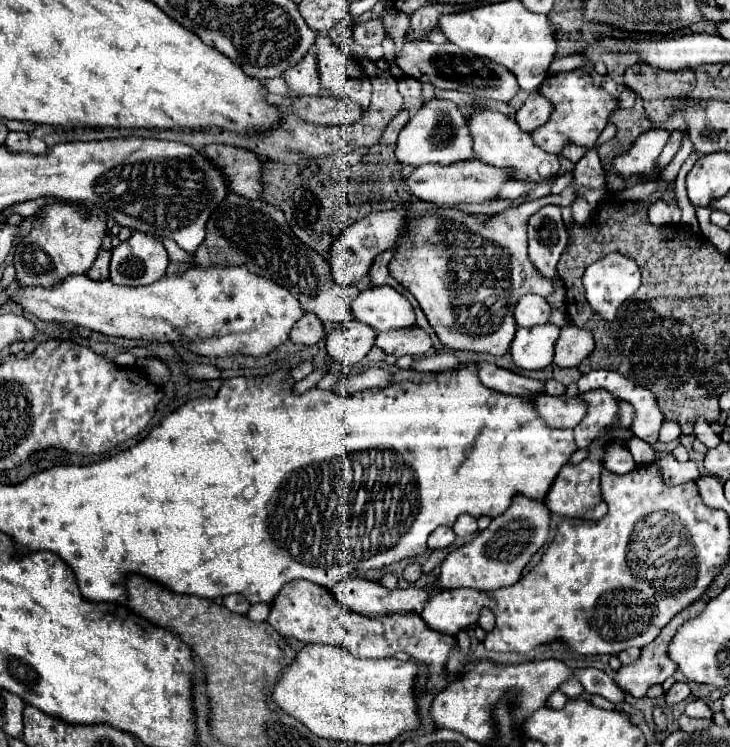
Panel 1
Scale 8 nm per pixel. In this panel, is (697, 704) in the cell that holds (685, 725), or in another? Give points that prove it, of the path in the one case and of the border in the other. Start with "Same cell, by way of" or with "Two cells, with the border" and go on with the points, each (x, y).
Two cells, with the border (683, 712), (686, 715), (688, 715), (688, 717), (691, 718), (712, 720)

